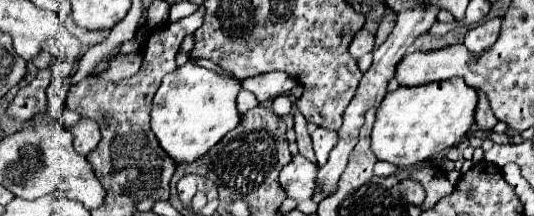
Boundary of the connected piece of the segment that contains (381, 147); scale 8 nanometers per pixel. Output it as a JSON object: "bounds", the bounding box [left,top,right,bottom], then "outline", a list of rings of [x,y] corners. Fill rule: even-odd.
{"bounds":[372,77,478,167],"outline":[[[460,77],[440,83],[426,83],[416,87],[398,87],[386,93],[372,127],[372,153],[378,161],[394,163],[396,167],[426,161],[446,147],[460,143],[474,123],[478,93]]]}

